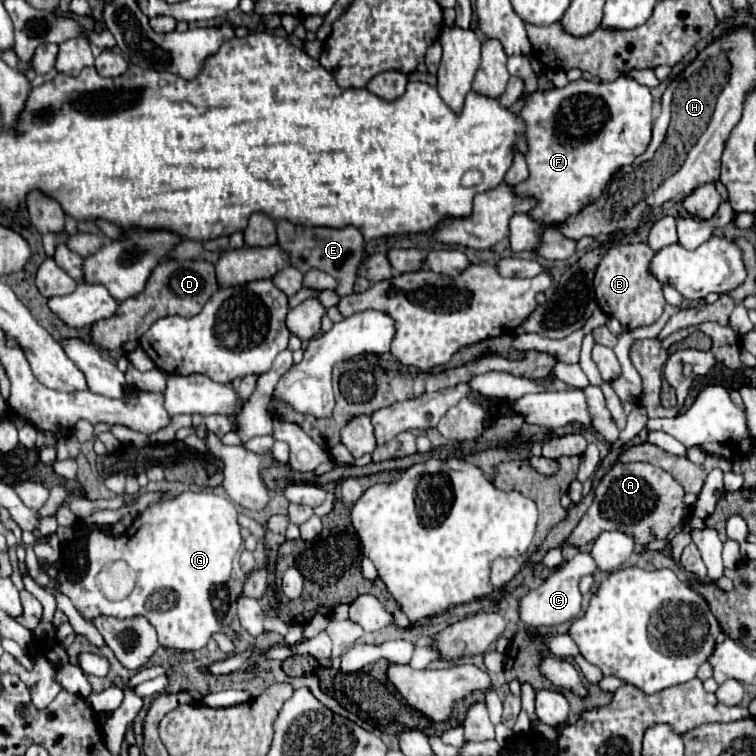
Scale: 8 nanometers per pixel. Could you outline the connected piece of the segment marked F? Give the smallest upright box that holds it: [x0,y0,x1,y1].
[513,76,653,224]

